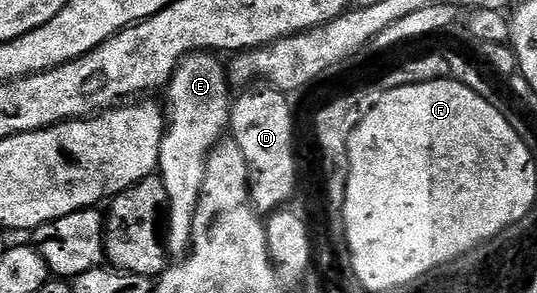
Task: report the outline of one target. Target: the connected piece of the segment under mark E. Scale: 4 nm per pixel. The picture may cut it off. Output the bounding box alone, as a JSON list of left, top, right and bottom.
[158,52,233,259]

